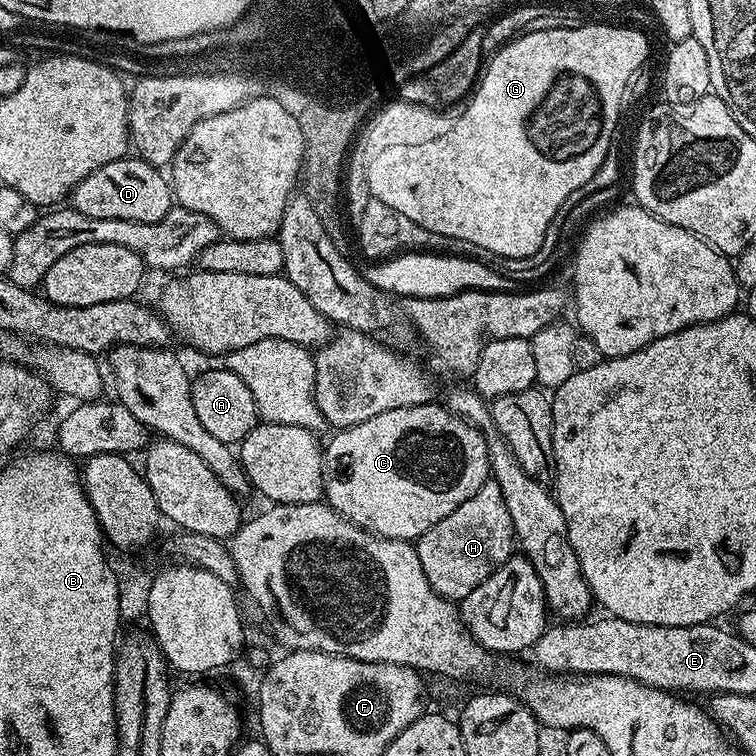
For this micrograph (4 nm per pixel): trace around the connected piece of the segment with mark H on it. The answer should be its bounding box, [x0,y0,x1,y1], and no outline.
[415,480,514,602]

